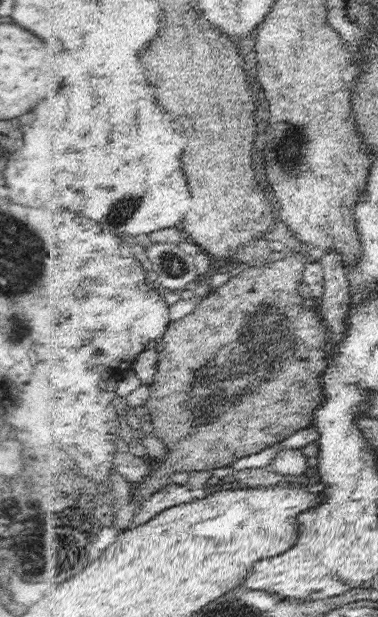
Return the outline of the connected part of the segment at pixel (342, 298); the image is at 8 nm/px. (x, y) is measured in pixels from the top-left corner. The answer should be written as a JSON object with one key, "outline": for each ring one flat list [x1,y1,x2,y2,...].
{"outline":[[329,251,321,260,326,273,322,317,330,327,334,345,341,344,350,331,352,312,352,270,345,266,343,254]]}

